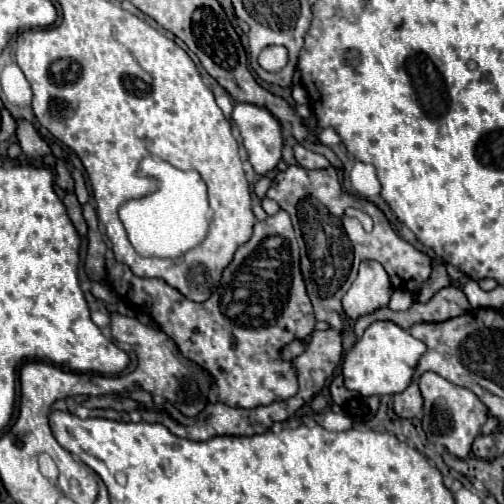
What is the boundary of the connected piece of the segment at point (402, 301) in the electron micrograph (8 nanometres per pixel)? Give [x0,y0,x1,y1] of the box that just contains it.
[390,290,414,310]

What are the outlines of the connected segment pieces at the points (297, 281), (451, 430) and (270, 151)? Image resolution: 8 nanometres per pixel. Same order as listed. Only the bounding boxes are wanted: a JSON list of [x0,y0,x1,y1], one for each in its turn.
[[106,210,316,408],[420,372,488,458],[232,104,282,176]]

